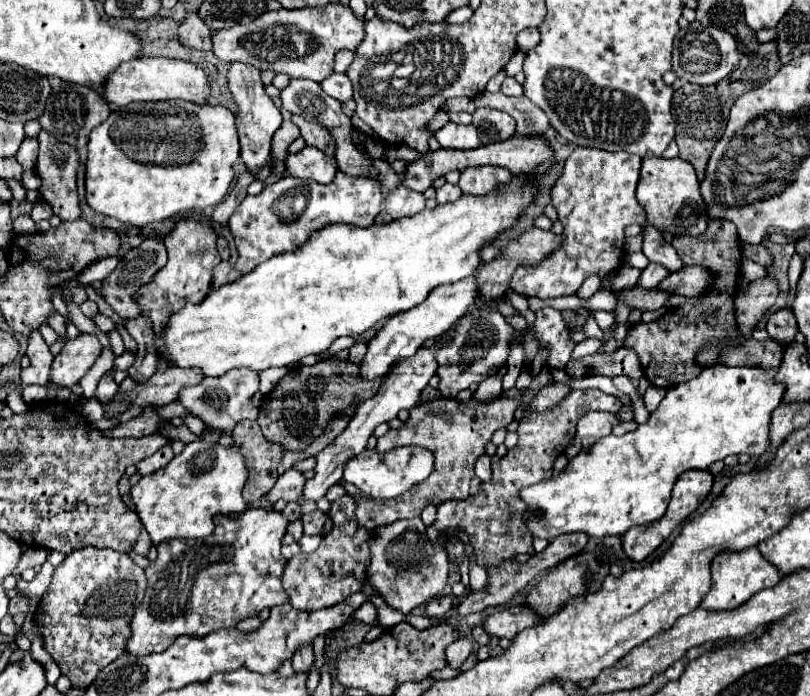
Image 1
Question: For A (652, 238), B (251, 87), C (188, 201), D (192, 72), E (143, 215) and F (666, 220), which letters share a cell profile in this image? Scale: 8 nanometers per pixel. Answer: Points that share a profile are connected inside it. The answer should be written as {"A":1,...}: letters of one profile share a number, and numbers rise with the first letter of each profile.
{"A":1,"B":2,"C":3,"D":4,"E":3,"F":5}

